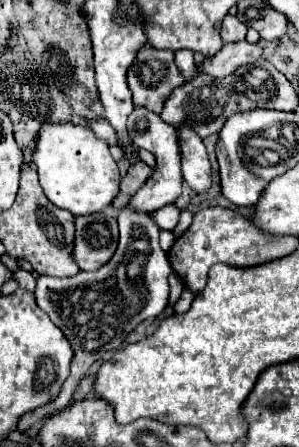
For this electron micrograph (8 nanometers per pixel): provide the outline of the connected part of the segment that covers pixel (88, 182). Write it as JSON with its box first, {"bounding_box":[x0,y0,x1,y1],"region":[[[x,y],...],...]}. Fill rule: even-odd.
{"bounding_box":[33,124,121,216],"region":[[[45,124],[37,136],[33,162],[39,172],[39,182],[49,200],[69,210],[73,216],[103,212],[119,194],[121,174],[109,152],[109,144],[93,134],[91,128],[79,124]]]}

